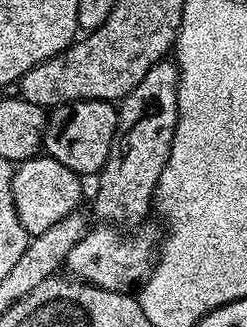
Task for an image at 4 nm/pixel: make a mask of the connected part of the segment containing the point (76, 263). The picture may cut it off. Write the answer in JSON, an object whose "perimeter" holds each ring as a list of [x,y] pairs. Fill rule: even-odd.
{"perimeter":[[[115,227],[92,228],[82,241],[69,251],[65,269],[72,278],[86,281],[102,289],[130,290],[131,284],[142,282],[153,268],[151,245],[143,237],[126,237],[126,232]],[[71,272],[71,273],[70,273]]]}

